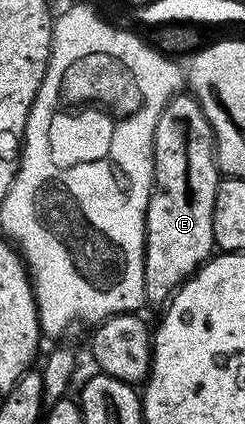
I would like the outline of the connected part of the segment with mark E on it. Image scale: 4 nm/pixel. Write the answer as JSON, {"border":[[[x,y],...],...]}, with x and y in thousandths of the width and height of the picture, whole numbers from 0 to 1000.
{"border":[[[722,219],[686,238],[620,333],[620,460],[588,512],[588,712],[665,724],[747,665],[796,646],[853,608],[869,606],[873,566],[873,462],[898,432],[902,408],[882,389],[865,304],[800,243],[763,219]]]}

